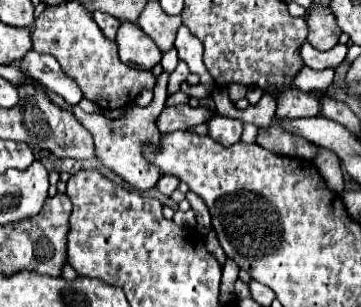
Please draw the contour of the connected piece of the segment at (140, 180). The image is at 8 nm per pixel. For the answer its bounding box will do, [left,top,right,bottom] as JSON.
[45,72,169,190]

